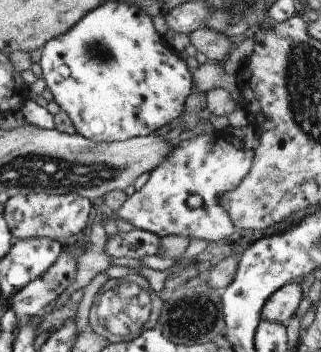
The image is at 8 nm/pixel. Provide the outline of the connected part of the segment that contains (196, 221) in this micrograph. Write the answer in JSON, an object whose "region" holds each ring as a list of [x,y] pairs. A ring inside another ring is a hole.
{"region":[[[230,128],[195,134],[186,140],[178,140],[175,149],[158,165],[150,174],[149,180],[145,185],[136,191],[123,204],[119,212],[113,212],[104,207],[102,217],[112,213],[115,221],[119,218],[130,221],[136,228],[147,230],[163,236],[185,236],[195,239],[210,241],[227,241],[227,238],[237,228],[234,219],[230,216],[227,208],[222,204],[222,198],[226,193],[234,192],[250,175],[251,168],[254,167],[254,157],[256,150],[245,149],[238,146],[233,141]],[[191,195],[200,195],[202,204],[198,208],[191,208],[187,205],[187,199]]]}

